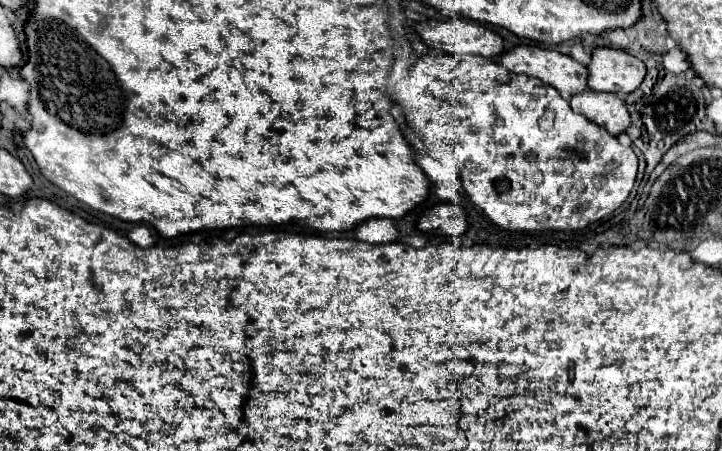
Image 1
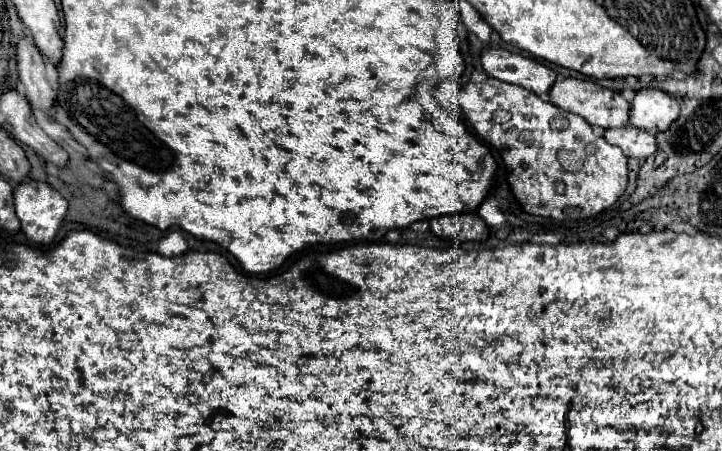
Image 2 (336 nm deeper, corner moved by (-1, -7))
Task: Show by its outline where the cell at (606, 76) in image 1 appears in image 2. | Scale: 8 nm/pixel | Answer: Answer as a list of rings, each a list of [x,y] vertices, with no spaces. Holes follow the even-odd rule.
[[[647,87],[635,91],[629,111],[629,123],[647,131],[665,131],[679,117],[679,103],[669,93]]]

